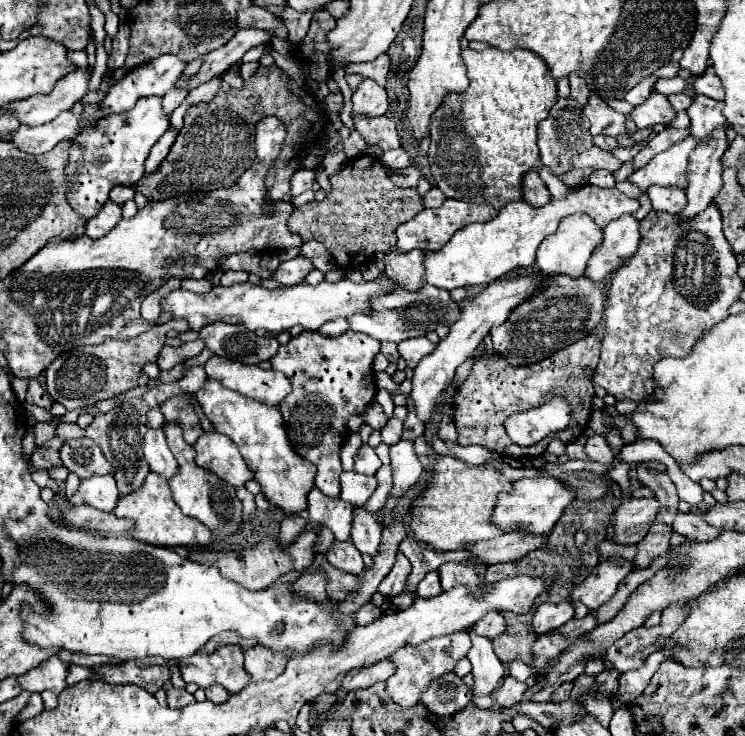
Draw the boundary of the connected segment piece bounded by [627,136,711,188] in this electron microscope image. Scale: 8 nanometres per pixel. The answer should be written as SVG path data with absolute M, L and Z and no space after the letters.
M687 136L685 140L673 144L665 152L657 154L649 164L633 172L627 180L637 184L639 188L649 188L653 184L659 186L681 186L685 188L687 182L687 166L689 166L689 154L699 144L707 144L711 136L697 140L695 136Z

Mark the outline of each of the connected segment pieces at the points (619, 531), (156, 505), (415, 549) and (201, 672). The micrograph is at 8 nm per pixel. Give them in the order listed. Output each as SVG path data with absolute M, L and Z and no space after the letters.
M641 498L623 502L615 510L613 528L615 528L615 542L617 544L637 544L645 534L647 528L653 524L655 514L659 512L657 498Z
M151 472L143 486L137 492L131 492L129 496L123 496L115 510L115 516L119 518L131 518L133 520L133 528L125 530L127 538L135 538L139 542L151 544L151 546L209 546L211 544L211 534L201 534L201 522L185 516L181 512L181 508L175 504L173 496L171 496L171 488L167 484L165 478L157 476L155 472Z
M405 538L401 544L399 544L399 550L411 560L413 564L413 570L409 574L409 580L407 580L407 588L411 592L417 590L417 584L423 580L423 576L431 570L437 570L443 562L464 562L473 561L471 553L465 550L457 550L450 552L437 552L437 550L427 550L423 548L419 542L411 540L411 538Z
M237 644L219 646L211 654L193 654L179 660L179 670L185 682L195 682L199 688L221 684L229 692L241 692L251 680L243 668L243 650Z

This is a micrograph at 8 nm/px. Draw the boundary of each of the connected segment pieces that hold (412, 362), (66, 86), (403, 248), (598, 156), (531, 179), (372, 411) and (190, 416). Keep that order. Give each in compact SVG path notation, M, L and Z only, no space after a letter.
M425 336L407 340L407 342L399 342L399 354L401 354L401 358L405 358L407 367L412 370L416 368L427 352L433 352L433 348L435 348L435 344L429 342Z
M77 68L77 72L69 72L69 76L63 76L55 84L53 92L45 96L31 96L17 104L9 104L11 114L17 116L21 124L45 124L59 116L63 110L71 110L71 106L79 102L89 90L89 80L91 72L87 68Z
M449 198L449 200L445 200L443 206L425 208L417 216L413 216L411 220L399 224L397 232L395 232L397 234L397 250L399 252L409 252L409 250L419 248L423 252L437 252L439 248L443 248L451 240L451 236L457 230L461 230L461 228L465 228L465 226L469 226L473 222L489 222L497 214L499 214L499 210L489 206L489 204L473 204L473 202Z
M593 146L593 148L585 150L585 152L581 152L581 154L577 156L577 160L573 160L573 166L575 166L575 168L591 166L591 168L595 168L595 170L597 170L597 168L607 168L609 172L615 172L617 168L623 166L623 162L621 162L619 158L615 158L611 152L605 152L605 150L601 150L601 148Z
M529 170L525 172L523 176L523 184L521 184L521 190L523 190L523 200L529 202L529 204L537 204L537 206L543 206L549 202L549 190L545 188L543 180L539 178L539 174L535 170Z
M373 402L373 404L369 404L369 406L365 408L363 420L365 420L365 424L369 424L371 428L377 428L377 430L381 430L381 428L385 426L385 422L387 422L387 418L385 418L379 402Z
M191 394L173 396L173 398L165 400L165 404L161 404L159 408L161 408L167 422L181 424L187 444L193 444L203 434L203 428L199 424L199 416L195 412L195 406L189 400L191 400Z

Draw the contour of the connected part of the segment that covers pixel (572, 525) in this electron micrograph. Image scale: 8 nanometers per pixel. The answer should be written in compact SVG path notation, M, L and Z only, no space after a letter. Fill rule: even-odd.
M573 500L571 506L563 512L563 516L559 518L559 522L555 524L553 532L549 534L549 540L543 548L529 552L525 558L517 560L517 562L507 562L507 564L491 564L485 570L485 580L483 582L497 582L501 578L509 578L509 576L517 576L517 574L527 574L527 576L543 576L547 580L547 590L543 592L543 596L539 596L537 604L543 602L565 602L569 600L573 588L585 580L585 576L589 572L593 572L593 568L599 564L599 556L595 552L595 544L601 542L605 538L605 528L611 520L611 512L613 512L613 504L609 504L607 500ZM577 532L585 532L587 534L587 544L583 548L575 546L575 534Z

